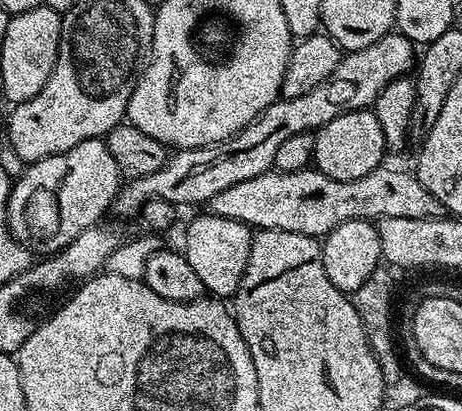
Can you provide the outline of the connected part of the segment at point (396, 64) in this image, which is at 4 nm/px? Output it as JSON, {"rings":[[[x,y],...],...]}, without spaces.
{"rings":[[[391,30],[384,38],[372,42],[372,46],[364,46],[364,50],[346,52],[336,70],[332,70],[332,74],[324,78],[320,86],[308,90],[308,94],[300,98],[275,100],[247,128],[229,136],[224,142],[211,144],[209,148],[184,148],[175,151],[166,164],[156,170],[156,174],[123,183],[118,189],[118,197],[114,199],[113,211],[118,211],[122,216],[137,217],[144,202],[149,200],[163,200],[176,206],[205,205],[212,198],[216,198],[220,190],[228,190],[228,186],[236,186],[236,182],[244,182],[248,178],[256,178],[271,171],[274,168],[276,150],[286,139],[292,138],[292,134],[315,133],[340,114],[369,109],[380,90],[388,86],[388,82],[407,75],[415,64],[414,43],[401,32]]]}

